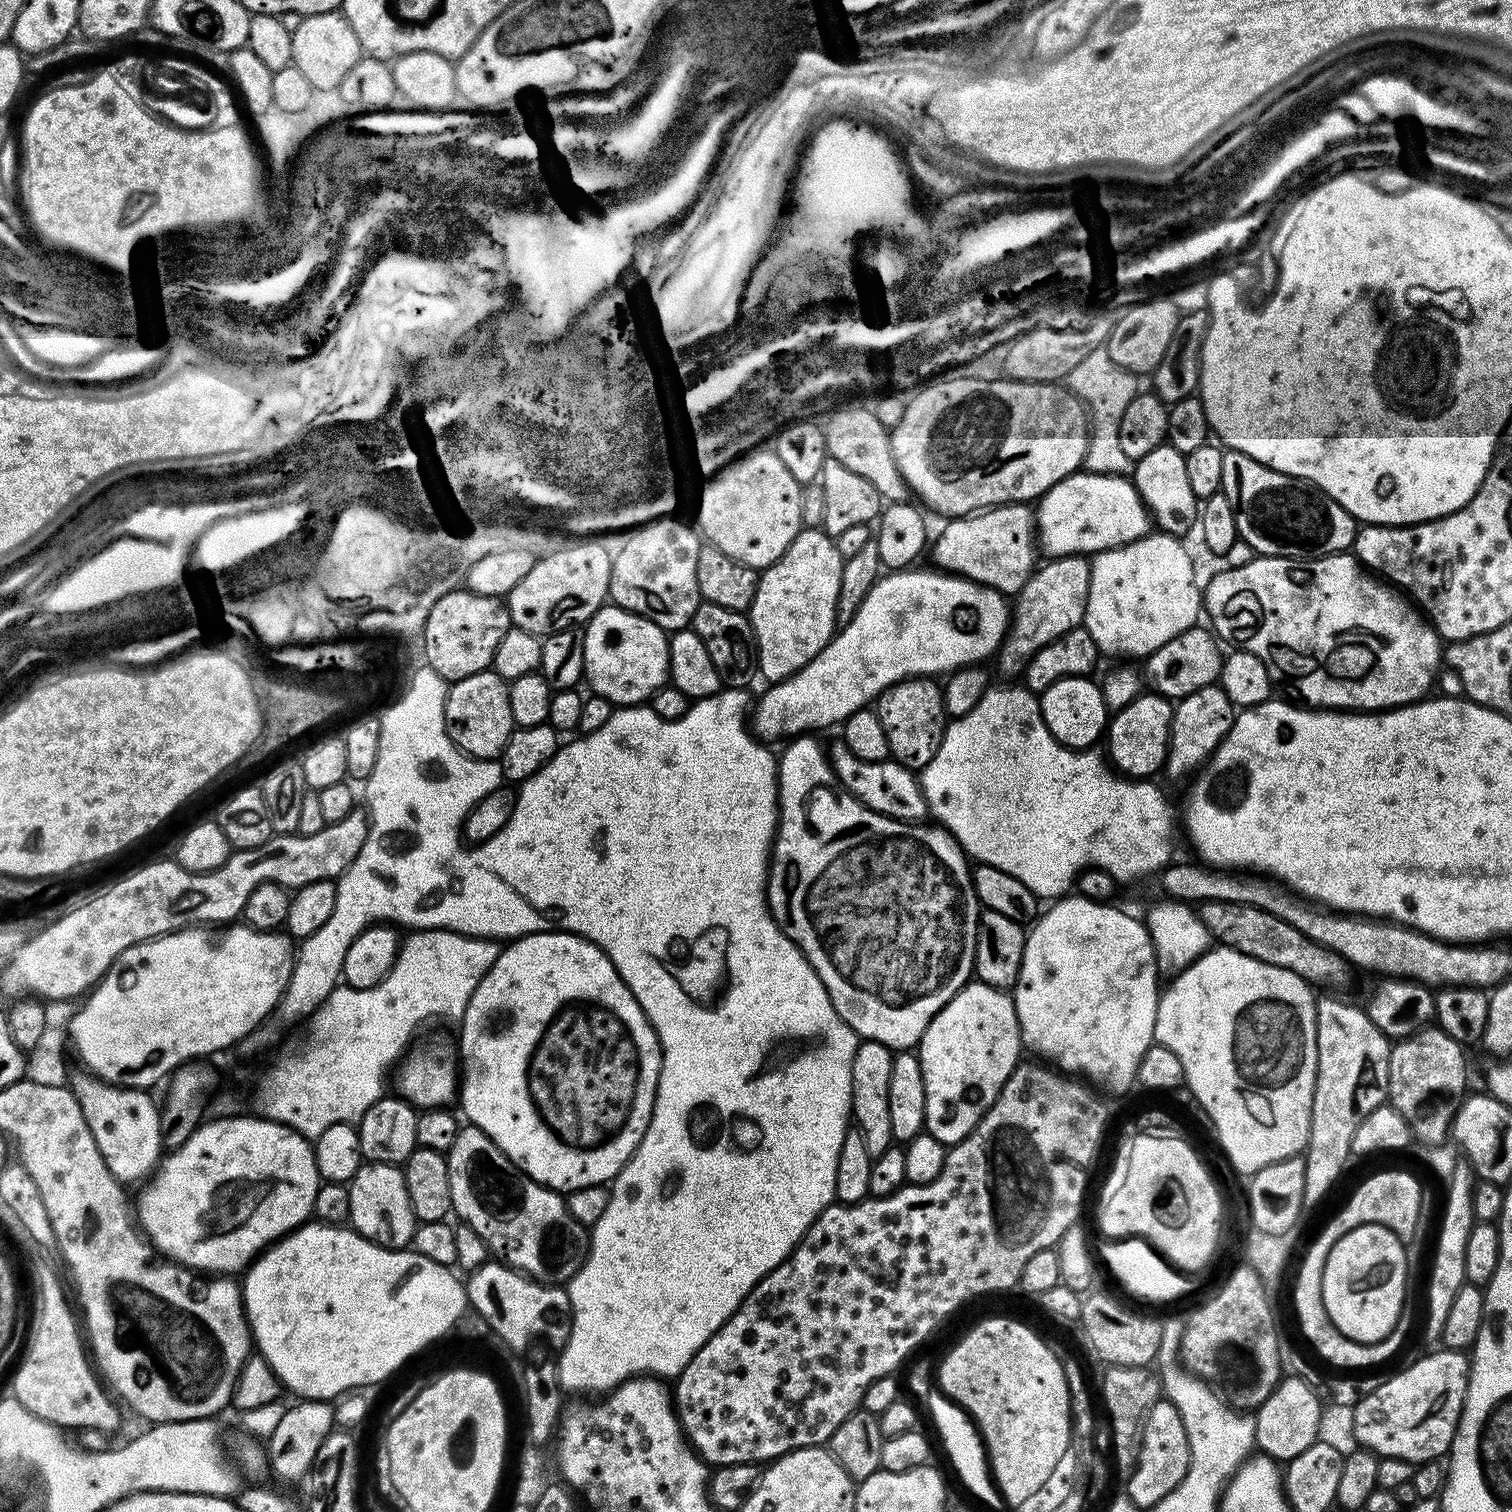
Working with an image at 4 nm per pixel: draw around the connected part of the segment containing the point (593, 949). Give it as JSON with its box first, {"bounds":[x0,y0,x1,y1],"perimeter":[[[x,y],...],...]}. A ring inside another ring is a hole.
{"bounds":[458,932,660,1194],"perimeter":[[[532,932],[529,936],[513,939],[508,946],[505,952],[503,949],[497,955],[488,973],[478,982],[464,1017],[458,1021],[458,1068],[462,1073],[458,1080],[459,1111],[462,1116],[464,1111],[463,1119],[471,1127],[487,1134],[524,1175],[537,1180],[545,1188],[567,1194],[586,1186],[607,1185],[616,1179],[648,1129],[660,1077],[660,1040],[642,1006],[638,1006],[634,994],[626,982],[622,982],[618,970],[608,960],[608,955],[589,940],[582,940],[571,932]]]}

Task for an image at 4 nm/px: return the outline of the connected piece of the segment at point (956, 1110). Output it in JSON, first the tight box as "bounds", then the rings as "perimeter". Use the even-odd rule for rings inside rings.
{"bounds":[918,982,1022,1146],"perimeter":[[[979,982],[965,983],[964,989],[928,1024],[918,1045],[922,1078],[926,1086],[926,1118],[924,1127],[945,1146],[959,1144],[970,1135],[993,1100],[1000,1095],[1002,1086],[1010,1078],[1016,1065],[1021,1063],[1022,1041],[1016,1001],[1007,991]]]}

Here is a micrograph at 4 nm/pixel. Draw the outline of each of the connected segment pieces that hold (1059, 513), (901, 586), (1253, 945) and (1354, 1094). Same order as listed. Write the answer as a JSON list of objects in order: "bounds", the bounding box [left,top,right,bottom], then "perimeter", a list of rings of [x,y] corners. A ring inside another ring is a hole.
[{"bounds":[1034,470,1152,559],"perimeter":[[[1087,470],[1068,475],[1041,496],[1036,504],[1034,519],[1039,551],[1049,559],[1092,556],[1140,540],[1149,535],[1152,528],[1150,513],[1127,475]]]},{"bounds":[750,567,1010,742],"perimeter":[[[916,567],[893,570],[889,576],[888,573],[881,575],[866,594],[862,606],[858,606],[852,621],[843,625],[809,664],[802,666],[802,670],[793,676],[768,686],[760,701],[757,704],[755,701],[750,716],[751,731],[761,741],[769,742],[779,736],[795,738],[801,734],[815,733],[815,728],[843,725],[850,714],[867,709],[887,688],[898,682],[936,678],[939,672],[951,674],[957,668],[976,666],[984,662],[987,656],[992,658],[997,655],[1010,625],[1010,604],[1004,601],[1007,600],[1005,593],[995,592],[975,580],[966,580],[963,576],[943,570]]]},{"bounds":[1199,900,1350,986],"perimeter":[[[1209,900],[1201,908],[1204,909],[1199,909],[1200,919],[1223,947],[1233,948],[1255,960],[1290,970],[1312,986],[1344,984],[1348,980],[1350,964],[1343,956],[1316,944],[1306,934],[1302,934],[1302,930],[1294,930],[1290,922],[1282,922],[1282,918],[1266,910],[1258,910],[1258,906],[1234,901]]]},{"bounds":[1302,996,1393,1205],"perimeter":[[[1320,996],[1316,1002],[1316,1041],[1318,1042],[1318,1062],[1316,1081],[1312,1095],[1312,1117],[1308,1131],[1308,1143],[1302,1156],[1304,1179],[1302,1200],[1305,1205],[1316,1204],[1336,1184],[1336,1179],[1344,1172],[1344,1163],[1350,1159],[1351,1139],[1358,1126],[1383,1105],[1388,1097],[1387,1074],[1390,1070],[1390,1054],[1393,1045],[1388,1036],[1368,1017],[1367,1011],[1348,1000],[1336,996]]]}]

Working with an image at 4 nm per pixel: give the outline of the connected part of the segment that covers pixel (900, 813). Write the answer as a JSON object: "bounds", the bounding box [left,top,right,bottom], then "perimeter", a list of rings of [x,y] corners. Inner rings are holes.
{"bounds":[830,742,930,822],"perimeter":[[[836,742],[832,754],[830,752],[830,763],[837,781],[860,803],[875,812],[905,822],[920,822],[929,815],[930,809],[927,800],[924,799],[924,789],[920,786],[917,773],[911,768],[902,766],[897,760],[891,758],[878,762],[859,760],[843,742]]]}

